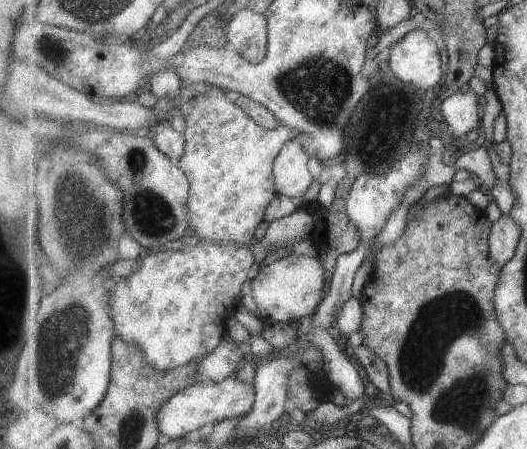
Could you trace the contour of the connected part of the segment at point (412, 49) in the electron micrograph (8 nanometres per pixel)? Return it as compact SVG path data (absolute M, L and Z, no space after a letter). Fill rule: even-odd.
M415 29L391 46L392 70L400 80L431 92L445 81L445 70L441 48L427 33Z

